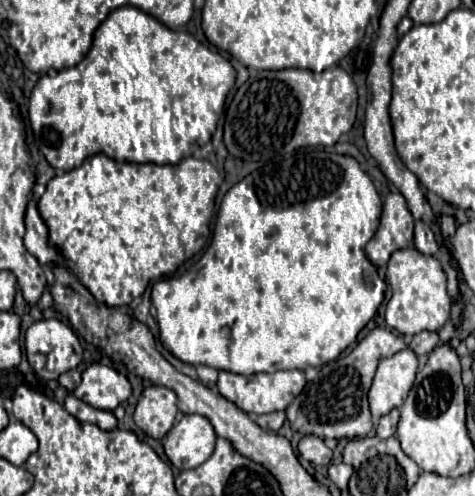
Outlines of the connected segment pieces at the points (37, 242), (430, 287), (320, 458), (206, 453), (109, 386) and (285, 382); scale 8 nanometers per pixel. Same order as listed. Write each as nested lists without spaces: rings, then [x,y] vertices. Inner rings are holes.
[[[32,196],[28,202],[28,208],[26,208],[26,214],[24,214],[24,224],[26,224],[24,246],[32,256],[36,256],[40,260],[40,264],[48,266],[52,262],[64,262],[62,256],[54,248],[48,246],[48,228],[44,224],[44,220],[40,218]]]
[[[416,248],[396,250],[386,270],[392,298],[386,306],[386,324],[402,336],[414,336],[422,330],[440,330],[450,318],[450,296],[446,292],[446,274],[434,256],[424,256]]]
[[[304,436],[298,442],[298,452],[312,464],[330,464],[332,460],[332,450],[318,436]]]
[[[186,414],[164,438],[164,452],[172,466],[186,470],[196,468],[214,452],[216,432],[200,414]]]
[[[92,364],[82,372],[82,382],[76,386],[72,394],[78,400],[90,404],[92,408],[114,410],[132,394],[132,388],[128,378],[116,372],[114,368]]]
[[[278,370],[274,374],[252,374],[252,376],[242,376],[242,374],[232,374],[232,372],[220,372],[218,374],[218,392],[234,402],[242,412],[246,414],[268,414],[276,410],[286,410],[286,406],[302,392],[306,384],[304,372],[302,370]]]

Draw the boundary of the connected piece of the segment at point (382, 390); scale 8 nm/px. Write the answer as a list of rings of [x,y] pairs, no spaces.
[[[404,348],[398,354],[380,360],[372,388],[368,392],[368,402],[370,402],[370,410],[372,410],[374,418],[388,414],[392,408],[398,408],[404,402],[404,398],[408,396],[408,392],[416,380],[416,370],[418,370],[418,358],[410,348]]]

